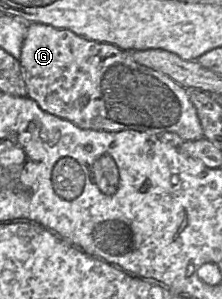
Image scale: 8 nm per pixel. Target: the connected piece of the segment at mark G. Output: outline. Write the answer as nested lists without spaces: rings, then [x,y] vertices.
[[[45,23],[28,24],[18,60],[27,87],[27,96],[50,114],[66,119],[82,129],[117,132],[135,130],[150,134],[174,132],[184,141],[204,138],[203,129],[187,89],[169,76],[133,60],[129,51],[109,43],[81,37],[69,29],[57,29]]]

